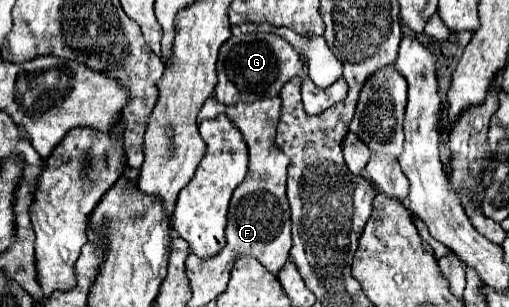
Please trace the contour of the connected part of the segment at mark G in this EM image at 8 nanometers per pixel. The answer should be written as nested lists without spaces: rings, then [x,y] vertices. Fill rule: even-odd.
[[[269,32],[231,36],[221,46],[219,52],[219,60],[217,60],[219,84],[213,96],[223,104],[233,104],[235,100],[253,102],[261,98],[273,98],[293,76],[301,72],[303,72],[303,64],[299,62],[297,52],[285,38]]]

